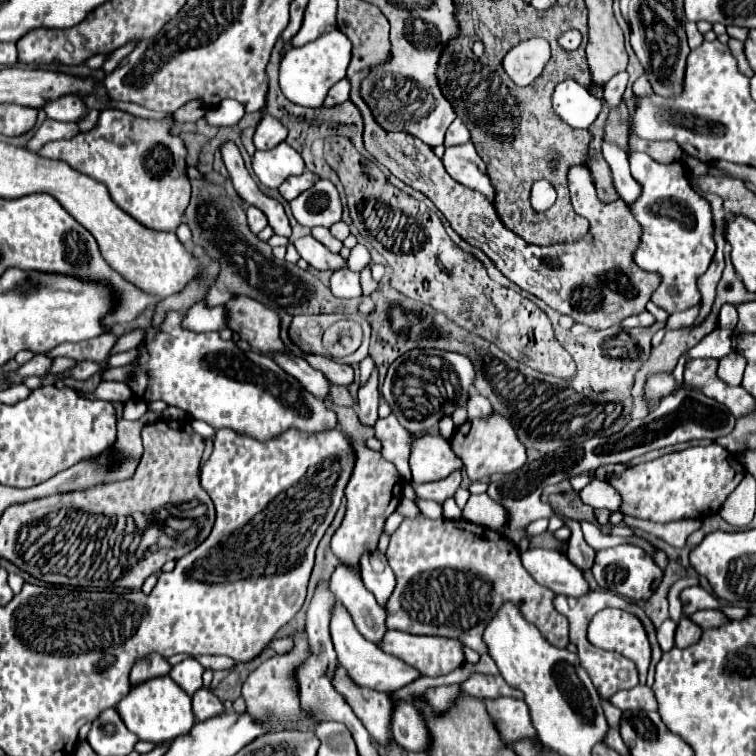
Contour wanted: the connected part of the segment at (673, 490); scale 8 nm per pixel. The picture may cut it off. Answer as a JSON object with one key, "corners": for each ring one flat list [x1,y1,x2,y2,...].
{"corners":[[711,443,707,447,687,447,667,453,655,461,639,463,627,469,621,477,613,477,609,483,623,493,621,511,625,515,655,523,669,523,679,519,704,519,717,514,741,479,743,467,739,459,735,459,735,455,725,447]]}

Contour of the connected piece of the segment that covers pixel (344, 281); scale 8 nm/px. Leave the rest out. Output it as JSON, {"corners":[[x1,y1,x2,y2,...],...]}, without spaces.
{"corners":[[339,269,331,275,331,293,335,297,361,297,361,283,359,283,359,273,351,269]]}

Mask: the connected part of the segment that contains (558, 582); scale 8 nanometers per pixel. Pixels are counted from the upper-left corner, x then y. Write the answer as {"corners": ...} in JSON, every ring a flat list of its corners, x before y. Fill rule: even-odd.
{"corners":[[527,549,521,553,521,561,539,585,549,587,557,595,579,599,591,591,583,571,579,571,579,567,559,551]]}

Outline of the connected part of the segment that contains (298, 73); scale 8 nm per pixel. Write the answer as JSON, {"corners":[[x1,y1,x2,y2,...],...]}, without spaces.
{"corners":[[333,29,325,35,321,35,319,39,311,41,309,45,287,49,287,53,281,61,281,75,279,75,281,91,285,93,285,97,289,101,293,101,297,105,305,105,305,107,319,107,319,105,331,107,331,105,339,105,339,103,347,101,349,93,351,93,351,83,345,77,345,73,347,73,347,67,351,61,351,49,353,49,353,45,351,45,349,37,345,33,341,33,339,29]]}

